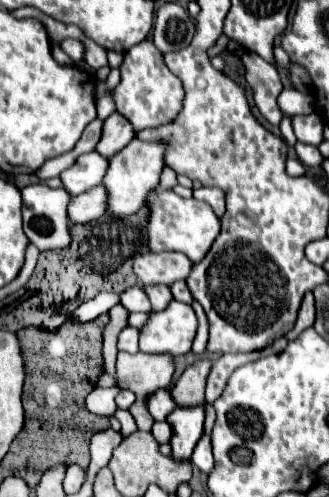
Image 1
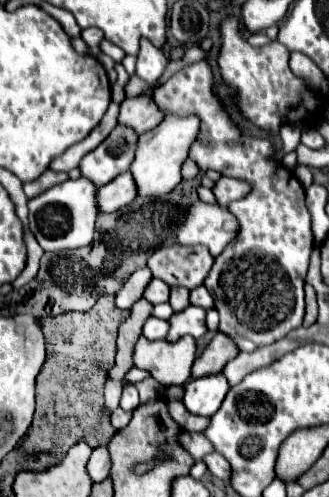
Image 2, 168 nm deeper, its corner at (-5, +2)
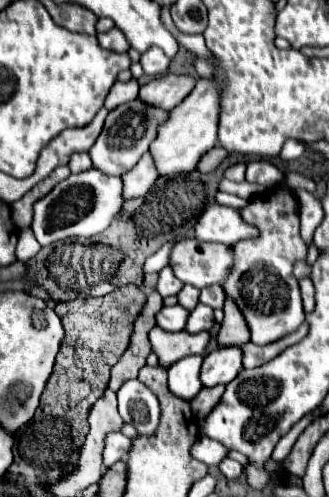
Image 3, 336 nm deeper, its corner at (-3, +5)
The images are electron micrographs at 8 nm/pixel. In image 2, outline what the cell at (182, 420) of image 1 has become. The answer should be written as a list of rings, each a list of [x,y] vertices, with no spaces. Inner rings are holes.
[[[222,374],[206,376],[206,378],[200,378],[194,382],[190,380],[188,386],[184,386],[182,402],[190,414],[210,418],[220,408],[228,388],[230,386]]]

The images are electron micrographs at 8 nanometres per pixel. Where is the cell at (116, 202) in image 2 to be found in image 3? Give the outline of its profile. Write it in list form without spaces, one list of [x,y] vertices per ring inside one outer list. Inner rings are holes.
[[[144,153],[142,159],[138,161],[138,165],[132,171],[122,175],[126,199],[146,195],[158,177],[160,175],[158,175],[158,169],[154,167],[154,159],[150,159],[150,153]]]

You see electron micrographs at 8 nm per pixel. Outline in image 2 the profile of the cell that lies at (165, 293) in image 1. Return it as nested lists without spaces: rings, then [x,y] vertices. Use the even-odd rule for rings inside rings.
[[[172,286],[170,288],[170,306],[174,312],[182,312],[190,302],[188,302],[188,294],[190,290],[188,288],[180,288],[180,286]]]

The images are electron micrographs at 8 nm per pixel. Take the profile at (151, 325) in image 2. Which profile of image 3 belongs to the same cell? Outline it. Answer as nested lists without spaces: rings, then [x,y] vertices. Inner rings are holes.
[[[174,305],[174,307],[164,307],[156,319],[158,319],[158,325],[166,331],[182,331],[186,327],[186,319],[188,319],[188,311],[186,307],[182,305]]]

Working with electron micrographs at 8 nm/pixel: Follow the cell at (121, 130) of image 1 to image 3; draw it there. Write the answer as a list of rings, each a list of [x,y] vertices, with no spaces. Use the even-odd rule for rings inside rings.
[[[168,73],[164,77],[158,77],[158,79],[142,85],[140,99],[144,99],[150,105],[170,111],[194,89],[194,85],[196,85],[196,79],[192,75]]]

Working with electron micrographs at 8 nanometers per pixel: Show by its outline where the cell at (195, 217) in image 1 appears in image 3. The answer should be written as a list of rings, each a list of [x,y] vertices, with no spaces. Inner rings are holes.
[[[208,205],[198,223],[194,225],[196,239],[200,241],[216,241],[226,245],[236,245],[242,239],[258,237],[258,229],[246,223],[238,209],[224,205]]]

